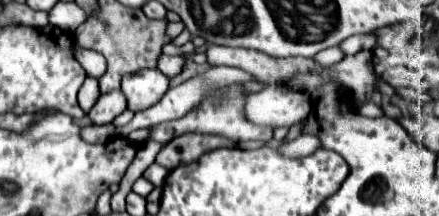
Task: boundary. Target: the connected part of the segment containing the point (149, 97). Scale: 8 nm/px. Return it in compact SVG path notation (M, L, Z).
M142 69L122 77L122 93L128 99L130 111L142 111L158 103L168 91L168 77L158 69Z

